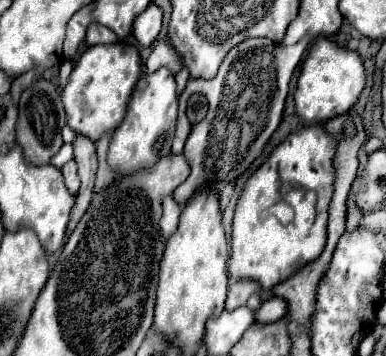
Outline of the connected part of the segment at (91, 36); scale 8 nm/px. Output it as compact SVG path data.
M94 24L88 28L86 32L86 42L88 46L96 46L96 44L112 44L116 42L116 34L112 30L108 30L106 26L100 26L100 24Z

